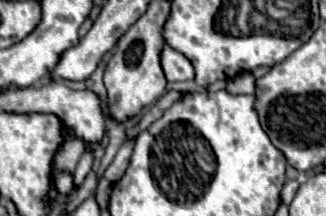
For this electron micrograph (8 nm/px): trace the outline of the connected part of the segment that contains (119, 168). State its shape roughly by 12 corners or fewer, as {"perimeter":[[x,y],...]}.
{"perimeter":[[134,140],[122,144],[104,178],[116,182],[130,162]]}

